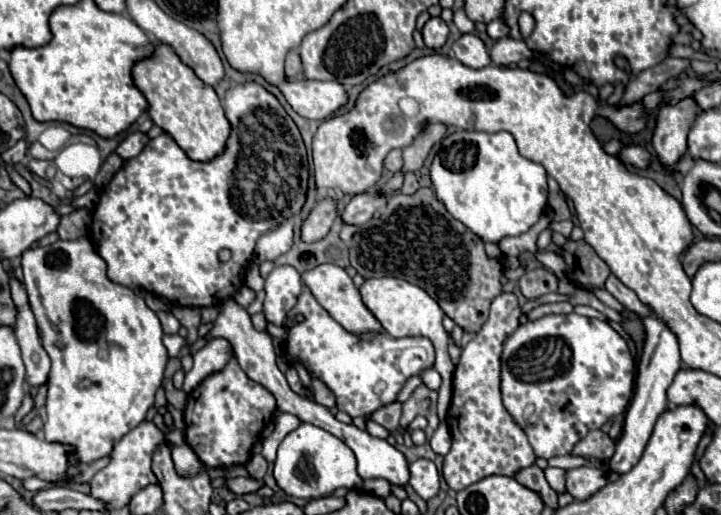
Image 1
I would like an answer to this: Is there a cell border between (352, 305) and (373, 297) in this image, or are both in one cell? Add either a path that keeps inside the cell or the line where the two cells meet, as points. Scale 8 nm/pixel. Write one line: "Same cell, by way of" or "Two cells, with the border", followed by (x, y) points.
Two cells, with the border (359, 288), (364, 304), (378, 319), (378, 322), (382, 324), (385, 333)

